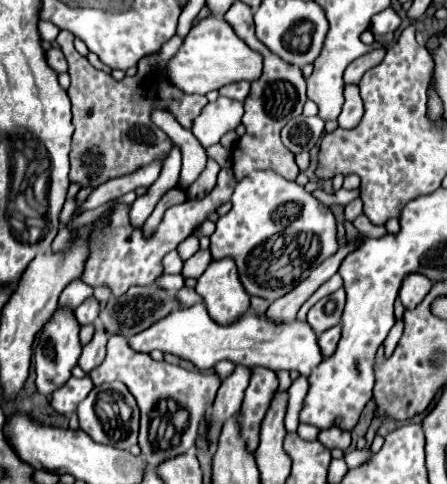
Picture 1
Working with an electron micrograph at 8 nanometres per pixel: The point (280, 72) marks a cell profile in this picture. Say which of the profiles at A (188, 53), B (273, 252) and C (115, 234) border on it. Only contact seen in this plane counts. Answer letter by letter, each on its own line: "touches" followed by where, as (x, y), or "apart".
A: touches (247, 46)
B: touches (269, 170)
C: touches (232, 174)

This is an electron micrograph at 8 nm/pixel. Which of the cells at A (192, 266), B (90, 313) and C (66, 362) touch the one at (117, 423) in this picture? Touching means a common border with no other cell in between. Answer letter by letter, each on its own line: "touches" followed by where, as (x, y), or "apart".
A: apart
B: apart
C: apart

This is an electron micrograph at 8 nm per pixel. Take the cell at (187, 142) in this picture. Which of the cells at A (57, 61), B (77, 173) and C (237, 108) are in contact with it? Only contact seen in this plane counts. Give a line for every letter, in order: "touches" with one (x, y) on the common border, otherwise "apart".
A: apart
B: touches (161, 128)
C: touches (197, 139)

